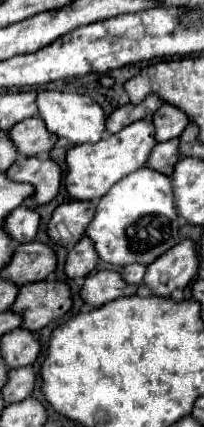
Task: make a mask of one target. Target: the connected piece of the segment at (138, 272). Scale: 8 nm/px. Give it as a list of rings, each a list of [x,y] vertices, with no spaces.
[[[134,263],[134,265],[130,265],[130,267],[124,267],[122,269],[122,279],[126,281],[126,283],[130,283],[130,285],[136,285],[136,283],[142,283],[142,277],[144,277],[144,273],[146,273],[146,267],[144,265],[138,265],[138,263]]]

